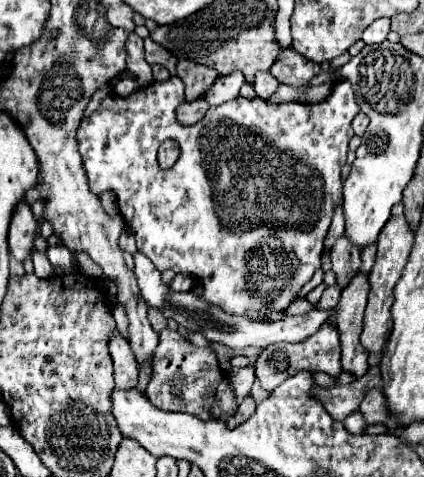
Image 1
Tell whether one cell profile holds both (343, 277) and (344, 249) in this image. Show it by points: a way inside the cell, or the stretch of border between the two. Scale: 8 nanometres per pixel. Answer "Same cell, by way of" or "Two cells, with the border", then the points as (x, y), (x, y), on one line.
Same cell, by way of (341, 263)

